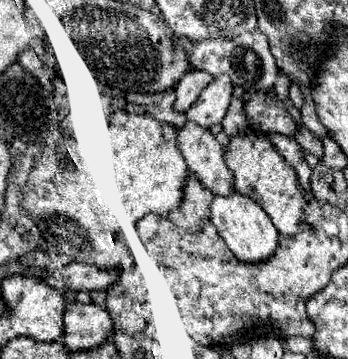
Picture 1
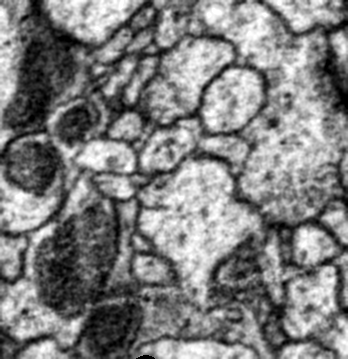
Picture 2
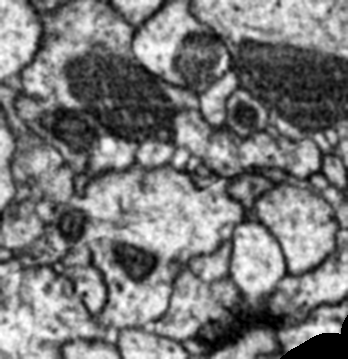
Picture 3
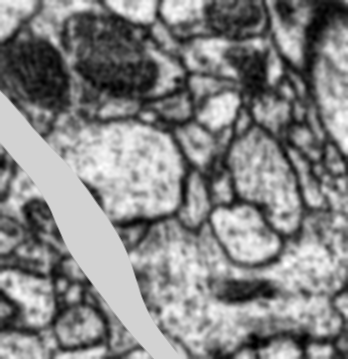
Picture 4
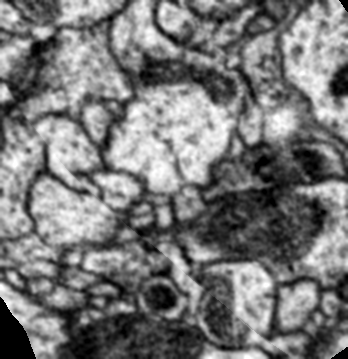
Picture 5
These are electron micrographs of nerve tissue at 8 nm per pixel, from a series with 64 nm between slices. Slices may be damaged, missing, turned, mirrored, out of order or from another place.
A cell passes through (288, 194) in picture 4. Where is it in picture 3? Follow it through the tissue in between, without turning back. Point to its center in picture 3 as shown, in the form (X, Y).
(305, 223)

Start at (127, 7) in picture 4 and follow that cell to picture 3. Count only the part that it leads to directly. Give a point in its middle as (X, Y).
(137, 1)

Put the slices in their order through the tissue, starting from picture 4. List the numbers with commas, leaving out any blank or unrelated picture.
4, 1, 2, 5, 3

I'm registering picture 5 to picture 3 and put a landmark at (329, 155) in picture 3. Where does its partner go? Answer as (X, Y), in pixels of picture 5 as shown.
(77, 283)

